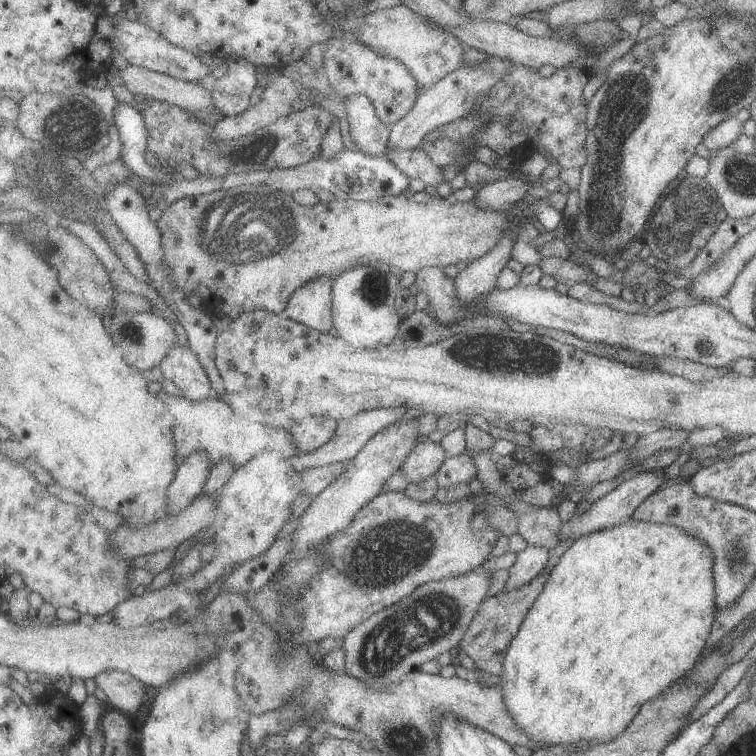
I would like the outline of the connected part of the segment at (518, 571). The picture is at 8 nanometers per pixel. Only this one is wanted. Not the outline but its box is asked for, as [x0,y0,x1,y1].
[504,545,549,592]

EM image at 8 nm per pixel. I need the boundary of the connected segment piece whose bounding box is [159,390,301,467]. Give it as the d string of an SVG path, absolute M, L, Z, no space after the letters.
M165 390L159 394L163 398L163 402L167 404L168 413L177 420L173 432L175 432L175 442L177 442L177 460L180 462L187 460L195 452L205 452L213 465L219 464L219 462L223 462L223 458L227 458L229 462L241 467L249 460L253 460L257 454L267 450L269 452L279 450L288 458L301 452L287 428L273 428L249 421L248 418L244 419L233 412L233 408L226 400L219 399L217 396L209 398L209 400L193 402L187 397L175 398Z

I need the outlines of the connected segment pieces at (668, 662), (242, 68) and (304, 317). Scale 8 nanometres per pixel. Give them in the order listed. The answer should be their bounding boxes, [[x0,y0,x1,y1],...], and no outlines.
[[500,517,716,750],[199,56,257,95],[284,276,334,332]]

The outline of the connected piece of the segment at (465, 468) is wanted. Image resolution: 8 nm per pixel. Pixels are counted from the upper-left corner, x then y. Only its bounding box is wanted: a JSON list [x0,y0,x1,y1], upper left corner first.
[436,453,477,488]

